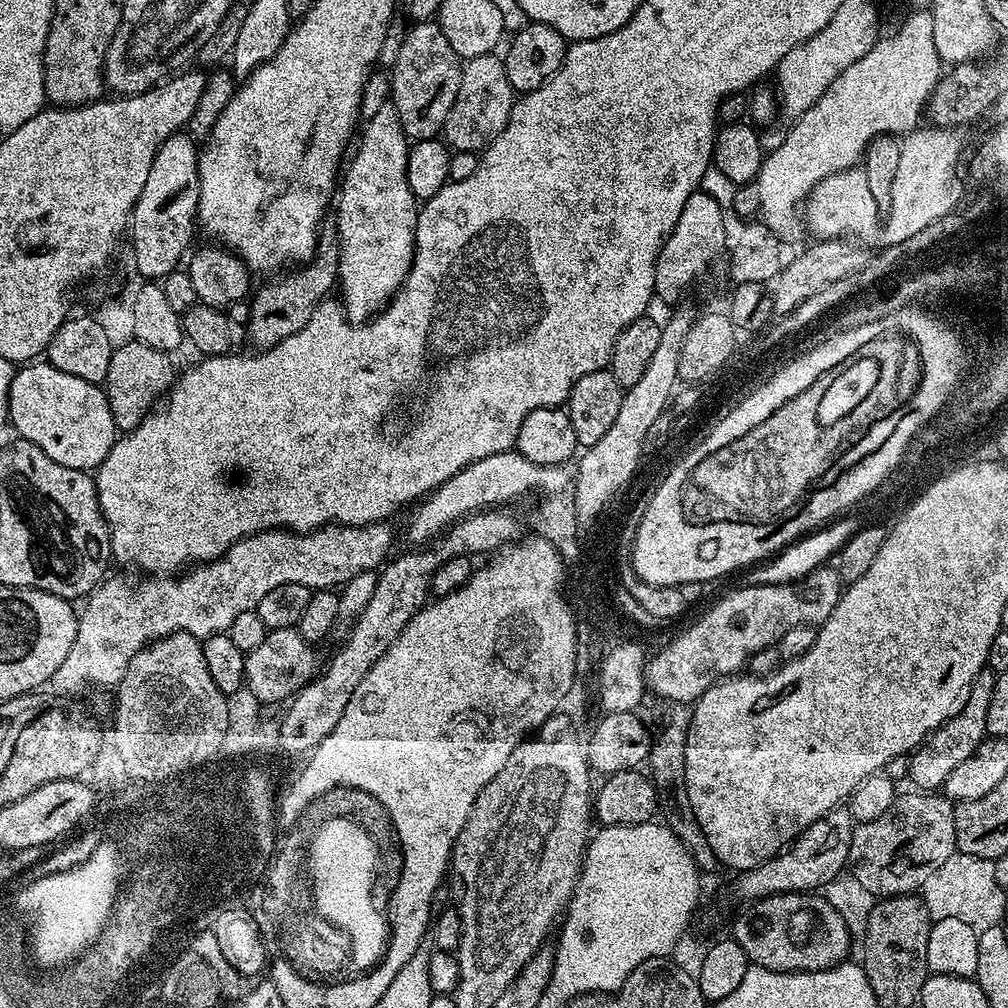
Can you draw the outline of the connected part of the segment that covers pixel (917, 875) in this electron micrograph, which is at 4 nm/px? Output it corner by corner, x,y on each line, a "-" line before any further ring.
912,790
909,796
897,795
882,818
853,827
847,867
850,872
852,868
851,879
865,893
873,892
876,898
903,896
915,893
924,877
938,870
956,851
953,801
940,794

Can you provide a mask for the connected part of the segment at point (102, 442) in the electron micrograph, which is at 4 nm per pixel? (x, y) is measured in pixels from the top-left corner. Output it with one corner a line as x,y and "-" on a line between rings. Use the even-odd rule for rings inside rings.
47,362
25,363
15,373
9,388
8,420
16,427
19,439
29,440
50,454
54,462
71,468
99,468
118,439
103,387
74,378
74,374
66,374

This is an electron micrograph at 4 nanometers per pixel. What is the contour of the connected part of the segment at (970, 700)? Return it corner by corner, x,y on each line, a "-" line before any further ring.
985,666
983,670
974,678
974,682
968,688
968,695
964,698
964,705
957,716
952,716
946,723
941,724
939,728
933,730
931,736
911,753
908,761
909,781
913,780
915,787
920,790
936,790
946,782
946,778
950,778
950,774
954,770
958,770
958,766
962,766
962,762
966,762
966,758
970,758
970,754
974,754
974,750
989,735
990,730
986,726
986,714
990,714
990,698
994,694
994,686
996,685
997,673
991,668

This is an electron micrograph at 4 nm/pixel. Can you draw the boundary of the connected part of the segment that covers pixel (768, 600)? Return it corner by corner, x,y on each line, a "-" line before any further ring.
821,566
806,574
800,580
788,584
738,586
728,592
706,614
702,615
690,628
670,641
664,650
649,659
644,678
649,693
661,696
665,702
695,702
711,684
739,673
749,663
749,657
763,653
771,646
779,645
786,630
794,626
811,624
819,626
838,606
842,591
840,573
835,567

